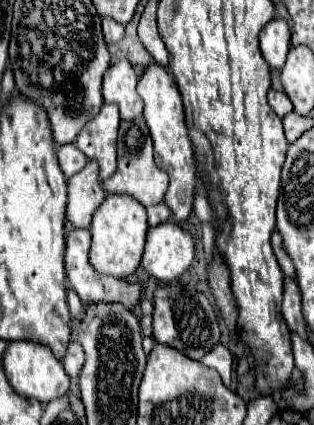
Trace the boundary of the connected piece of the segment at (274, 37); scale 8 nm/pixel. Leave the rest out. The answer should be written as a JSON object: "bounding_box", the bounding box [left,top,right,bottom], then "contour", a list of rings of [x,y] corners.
{"bounding_box":[260,19,290,67],"contour":[[[272,19],[260,31],[260,49],[270,67],[282,67],[290,49],[290,27],[282,19]]]}

